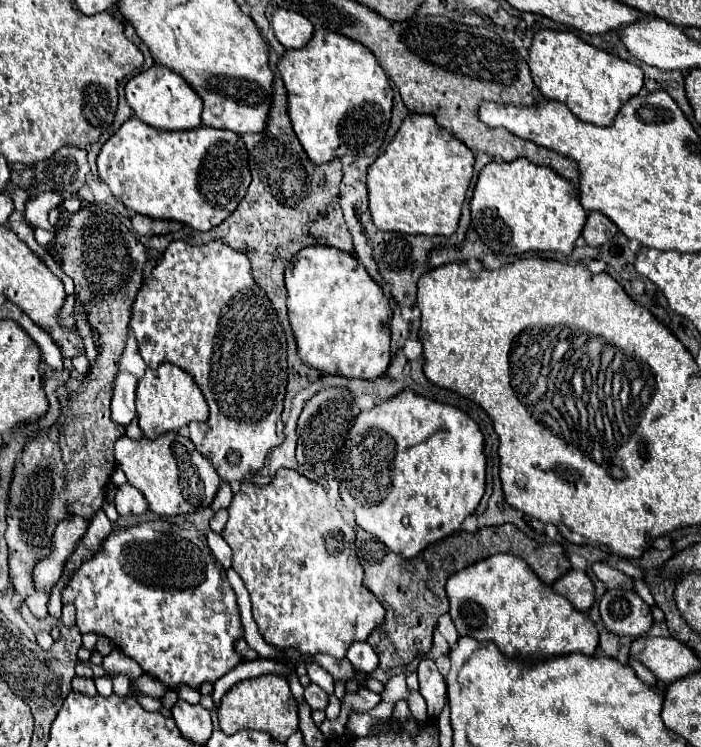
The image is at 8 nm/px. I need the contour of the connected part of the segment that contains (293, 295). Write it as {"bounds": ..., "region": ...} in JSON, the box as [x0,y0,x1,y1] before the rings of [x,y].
{"bounds":[286,247,390,379],"region":[[[336,247],[302,249],[286,269],[288,311],[298,343],[298,355],[326,375],[378,379],[386,373],[390,351],[390,301],[354,255]]]}

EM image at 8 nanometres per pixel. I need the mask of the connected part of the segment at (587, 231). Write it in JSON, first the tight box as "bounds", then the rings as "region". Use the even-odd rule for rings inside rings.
{"bounds":[582,211,618,247],"region":[[[590,211],[582,237],[586,239],[586,245],[602,247],[606,241],[610,241],[614,237],[616,231],[618,231],[618,227],[606,215],[602,215],[598,211]]]}

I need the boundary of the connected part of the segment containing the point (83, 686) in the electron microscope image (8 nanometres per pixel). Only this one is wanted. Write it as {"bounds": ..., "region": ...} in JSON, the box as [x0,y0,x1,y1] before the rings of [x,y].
{"bounds":[72,677,98,695],"region":[[[74,677],[72,679],[72,689],[78,691],[78,693],[84,693],[84,695],[98,695],[92,677],[90,679],[88,677]]]}

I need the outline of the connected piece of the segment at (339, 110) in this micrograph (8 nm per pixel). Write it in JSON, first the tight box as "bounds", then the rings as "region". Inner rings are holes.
{"bounds":[278,29,392,165],"region":[[[328,29],[314,31],[302,49],[288,49],[278,61],[288,91],[288,117],[306,155],[316,165],[342,155],[376,155],[384,143],[392,109],[392,87],[374,59],[358,41]]]}

